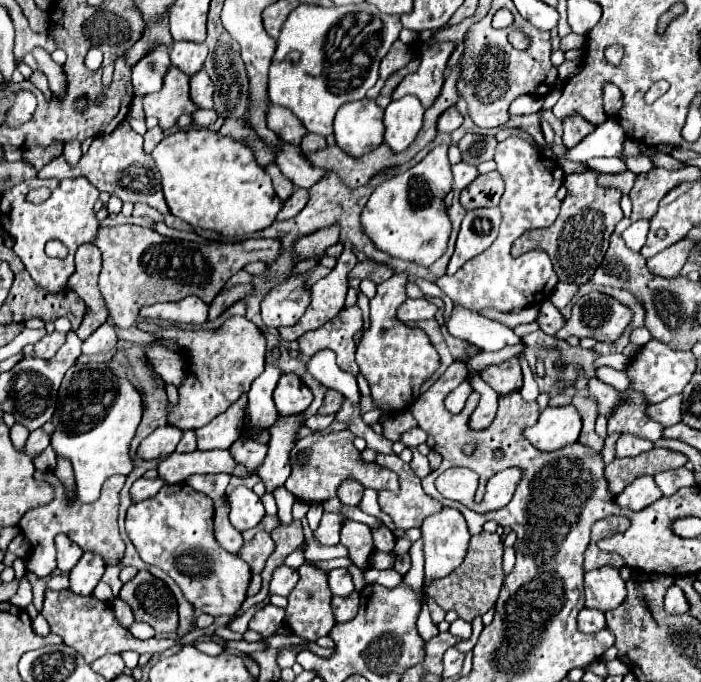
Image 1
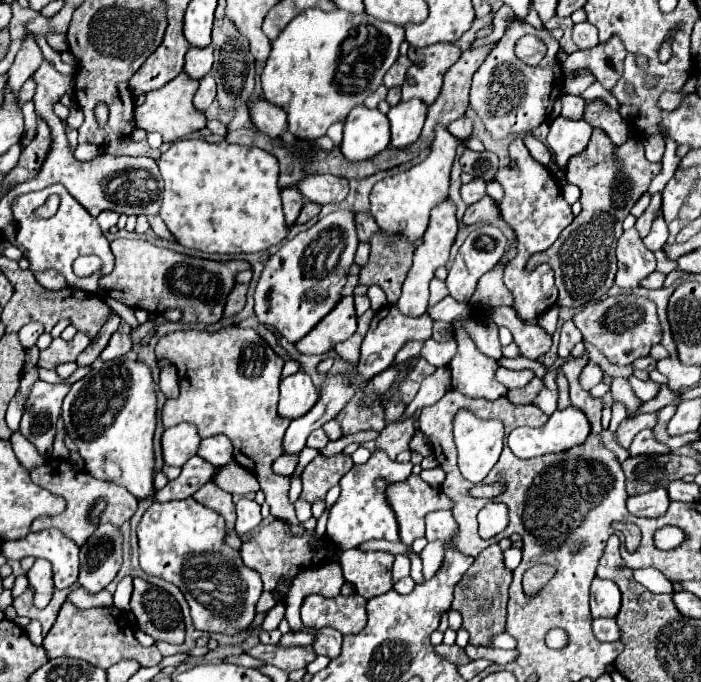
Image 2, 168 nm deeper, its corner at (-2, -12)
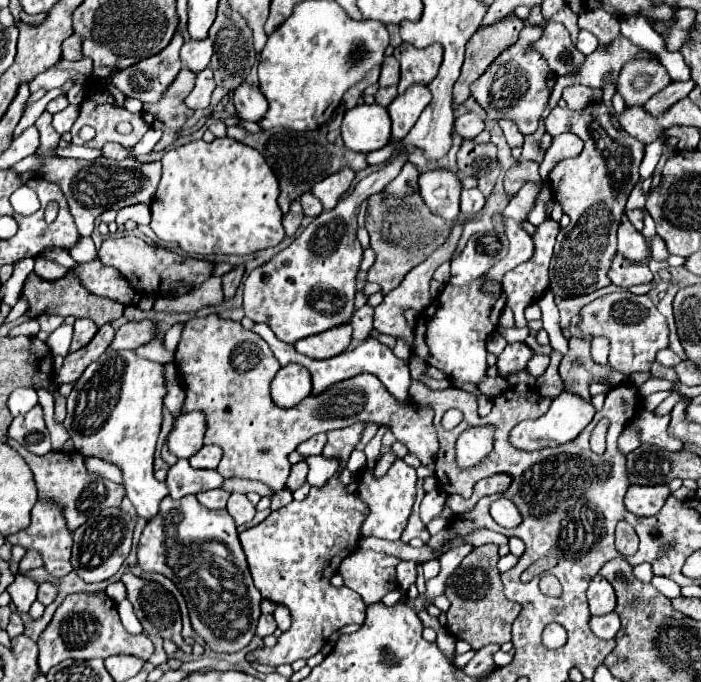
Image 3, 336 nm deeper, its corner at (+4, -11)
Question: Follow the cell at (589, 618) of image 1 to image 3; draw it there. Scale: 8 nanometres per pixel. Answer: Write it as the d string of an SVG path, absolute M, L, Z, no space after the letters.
M613 611L613 613L607 613L607 615L591 617L589 625L591 625L591 631L593 631L599 639L615 639L615 635L617 635L619 629L621 629L619 615L617 615L615 611Z

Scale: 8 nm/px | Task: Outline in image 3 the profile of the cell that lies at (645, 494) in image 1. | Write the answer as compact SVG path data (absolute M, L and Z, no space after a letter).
M631 485L625 495L625 507L639 517L649 517L655 515L665 499L669 497L669 487L667 485L653 485L653 487L643 487L643 485Z

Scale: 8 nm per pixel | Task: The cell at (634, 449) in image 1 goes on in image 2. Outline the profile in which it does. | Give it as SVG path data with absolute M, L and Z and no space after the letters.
M641 430L633 438L629 452L631 452L631 456L637 456L637 454L667 454L667 452L671 452L671 448L667 448L663 442L655 440L653 430Z

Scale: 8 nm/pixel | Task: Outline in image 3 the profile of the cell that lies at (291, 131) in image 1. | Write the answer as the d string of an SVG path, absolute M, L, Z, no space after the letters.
M247 83L237 87L233 103L235 103L237 115L243 121L253 121L253 123L259 123L269 109L267 99L261 95L261 91L253 85L247 85Z

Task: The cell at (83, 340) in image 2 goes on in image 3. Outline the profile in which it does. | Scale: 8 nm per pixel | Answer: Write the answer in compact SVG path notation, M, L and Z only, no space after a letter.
M77 319L75 325L73 325L73 341L71 341L71 347L69 347L69 353L85 347L97 333L97 327L91 319Z

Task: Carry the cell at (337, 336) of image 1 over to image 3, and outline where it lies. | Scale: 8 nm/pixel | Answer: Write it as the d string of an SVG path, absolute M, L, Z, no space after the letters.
M365 305L359 311L355 311L351 325L353 325L353 339L363 341L373 329L373 309L369 305Z

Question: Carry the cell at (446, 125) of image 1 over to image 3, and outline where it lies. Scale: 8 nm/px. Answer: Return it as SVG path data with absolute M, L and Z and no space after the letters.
M465 113L455 119L455 133L459 133L463 139L473 139L485 129L485 123L475 113Z

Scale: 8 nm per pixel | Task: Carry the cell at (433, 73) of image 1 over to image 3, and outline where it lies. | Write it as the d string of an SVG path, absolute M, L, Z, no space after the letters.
M401 43L393 57L401 63L401 81L397 85L399 93L405 93L411 85L429 85L441 67L443 61L443 47L441 45L429 45L425 49L417 49L413 45Z

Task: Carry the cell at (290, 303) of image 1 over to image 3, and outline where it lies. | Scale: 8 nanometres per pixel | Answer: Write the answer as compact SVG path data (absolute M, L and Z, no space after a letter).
M395 157L383 169L361 179L351 195L343 197L337 207L317 215L289 247L255 267L243 283L245 317L255 323L267 323L281 341L291 345L303 337L327 331L329 327L349 323L353 315L355 275L363 255L355 235L359 207L369 195L379 193L393 181L405 161L405 157Z

